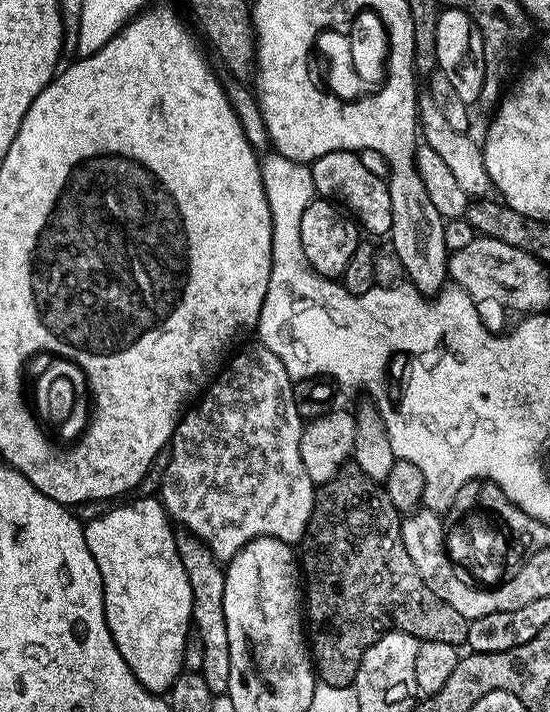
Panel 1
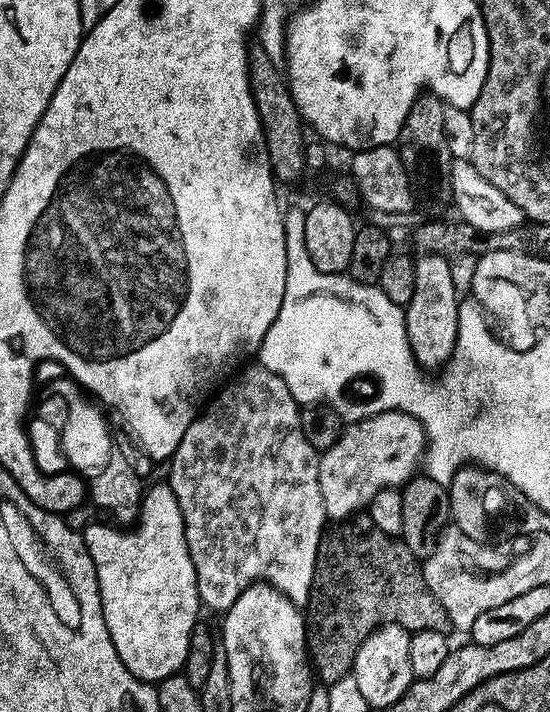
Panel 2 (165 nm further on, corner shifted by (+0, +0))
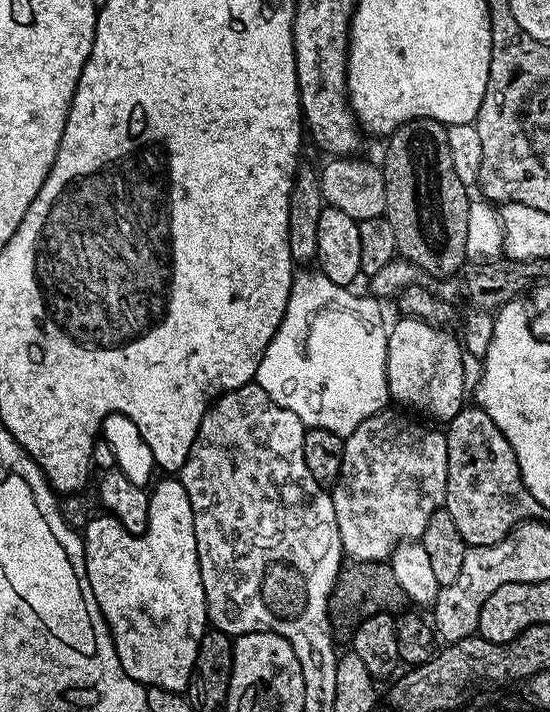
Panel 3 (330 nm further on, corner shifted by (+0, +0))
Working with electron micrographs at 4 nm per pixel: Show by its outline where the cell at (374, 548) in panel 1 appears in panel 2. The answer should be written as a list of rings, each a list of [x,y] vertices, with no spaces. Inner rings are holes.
[[[340,522],[333,527],[336,528],[333,532],[332,529],[325,531],[320,542],[312,589],[306,605],[308,659],[315,679],[324,686],[330,686],[351,673],[357,650],[375,628],[397,624],[405,628],[409,634],[422,630],[447,633],[450,628],[442,602],[438,602],[430,586],[426,586],[421,561],[404,545],[403,539],[388,536],[382,530],[373,528],[368,522],[352,523],[356,522]]]

